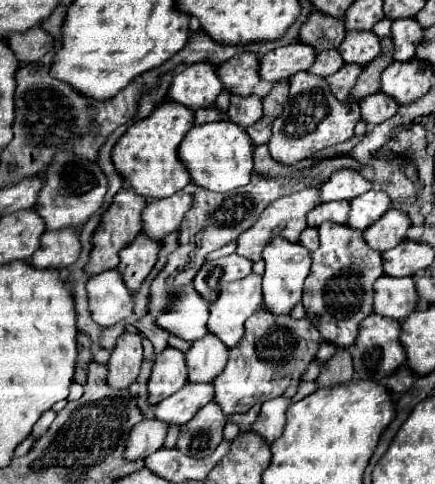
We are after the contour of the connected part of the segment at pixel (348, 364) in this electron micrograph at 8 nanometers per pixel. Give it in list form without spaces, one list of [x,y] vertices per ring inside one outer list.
[[[339,348],[335,352],[335,356],[321,366],[321,372],[317,376],[317,384],[319,384],[319,388],[345,384],[345,382],[351,380],[351,376],[353,376],[351,356],[349,356],[349,352],[345,348]]]

